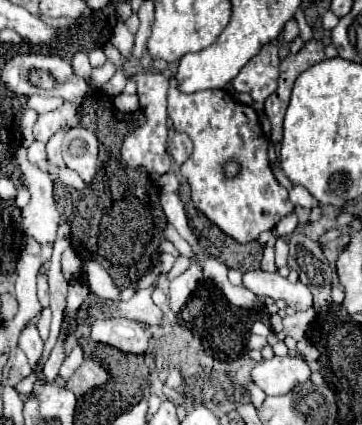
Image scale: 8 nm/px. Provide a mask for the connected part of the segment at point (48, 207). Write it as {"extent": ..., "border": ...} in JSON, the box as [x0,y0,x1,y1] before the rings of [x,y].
{"extent":[21,162,59,244],"border":[[[25,162],[23,184],[31,192],[31,202],[23,210],[21,229],[39,244],[53,244],[59,226],[59,212],[53,198],[53,178],[39,166]]]}

